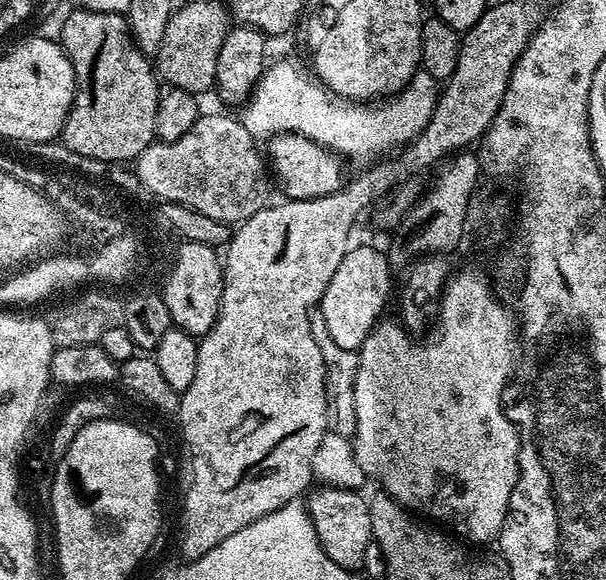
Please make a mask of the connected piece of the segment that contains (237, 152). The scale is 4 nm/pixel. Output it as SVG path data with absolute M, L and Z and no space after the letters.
M199 115L198 120L192 126L192 130L188 130L188 134L184 134L184 138L176 138L176 142L168 142L167 140L158 140L146 147L137 160L133 161L132 171L140 178L140 182L144 182L147 193L152 197L159 196L157 199L162 202L171 204L183 204L192 210L200 210L200 214L208 214L208 218L216 218L220 222L231 226L237 226L242 221L252 218L252 214L256 214L261 208L267 207L268 199L266 200L266 176L268 180L268 164L264 159L263 153L258 153L256 145L256 137L243 126L241 119L237 115L234 116L206 116Z

